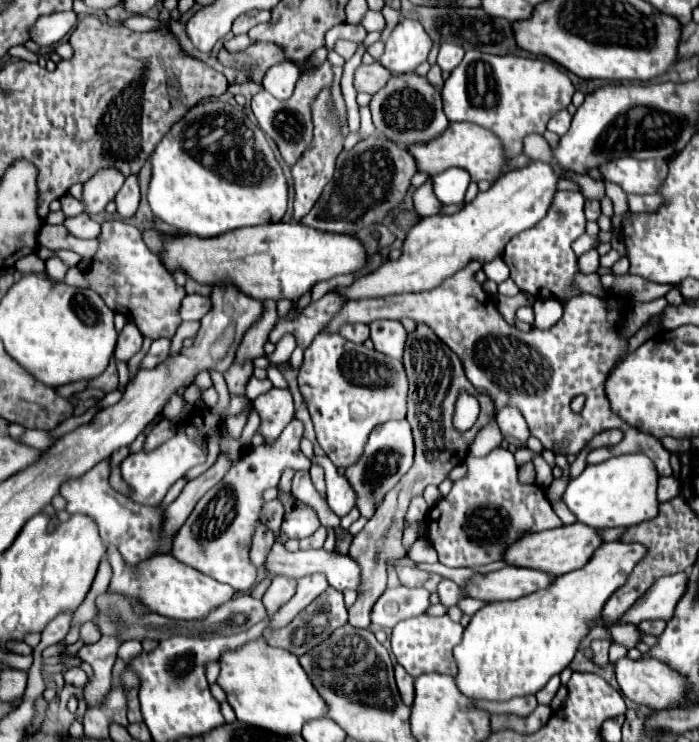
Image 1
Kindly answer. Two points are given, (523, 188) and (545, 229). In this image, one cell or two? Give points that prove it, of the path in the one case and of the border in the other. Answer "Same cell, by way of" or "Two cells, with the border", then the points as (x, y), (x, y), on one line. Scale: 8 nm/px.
Two cells, with the border (501, 256), (508, 242), (513, 237), (516, 237), (516, 234), (536, 226), (540, 220), (546, 217), (548, 210), (552, 207), (557, 191)

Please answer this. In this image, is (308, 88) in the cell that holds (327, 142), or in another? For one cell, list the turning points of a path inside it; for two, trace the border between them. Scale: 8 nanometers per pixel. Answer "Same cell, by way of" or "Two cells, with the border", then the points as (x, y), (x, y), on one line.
Two cells, with the border (292, 169), (296, 162), (300, 161), (304, 152), (312, 145), (312, 140), (314, 139), (315, 101), (324, 88), (329, 89)

